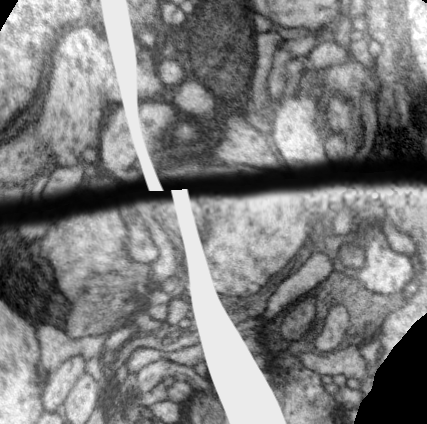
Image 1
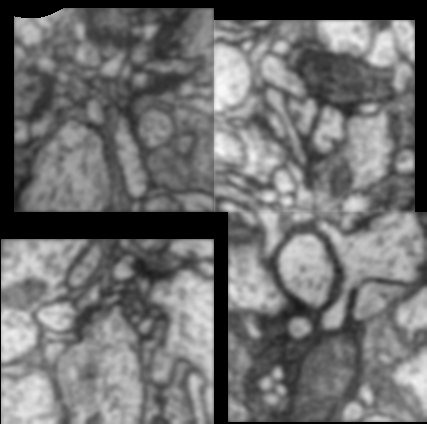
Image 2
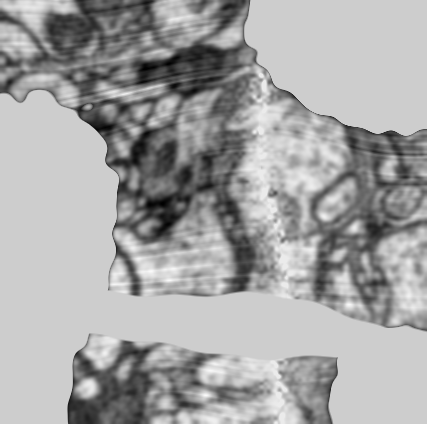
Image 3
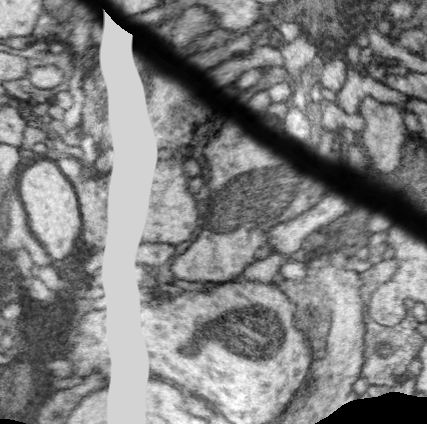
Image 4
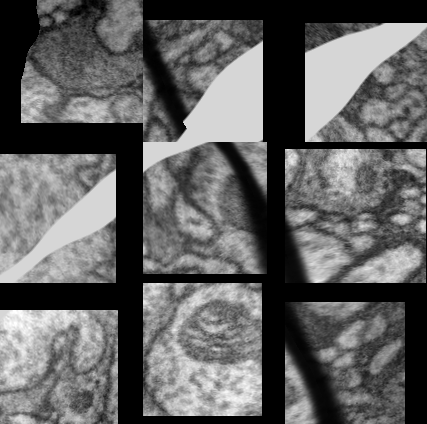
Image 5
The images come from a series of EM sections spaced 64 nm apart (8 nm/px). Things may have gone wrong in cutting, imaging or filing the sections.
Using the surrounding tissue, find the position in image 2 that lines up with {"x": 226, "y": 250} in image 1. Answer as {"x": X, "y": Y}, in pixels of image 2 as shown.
{"x": 58, "y": 167}

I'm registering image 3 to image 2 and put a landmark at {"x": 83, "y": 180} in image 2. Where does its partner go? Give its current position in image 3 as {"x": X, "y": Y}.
{"x": 310, "y": 152}

